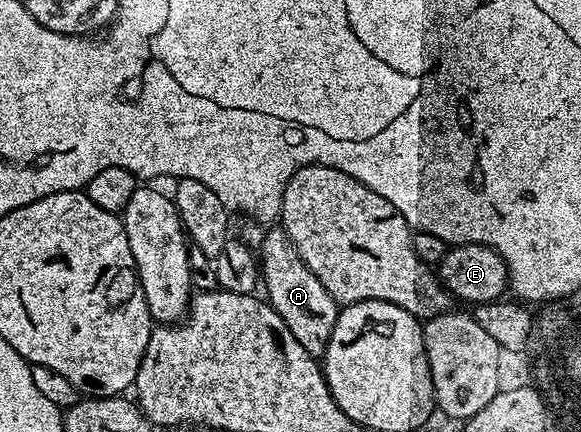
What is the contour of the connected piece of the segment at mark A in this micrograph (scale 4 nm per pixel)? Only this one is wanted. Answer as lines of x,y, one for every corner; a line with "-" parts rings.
272,226
268,229
258,245
258,267
262,273
262,284
268,287
267,303
284,319
290,334
298,338
302,350
314,357
323,357
328,335
336,321
336,300
328,293
326,286
322,286
322,282
310,274
306,262
300,260
298,250
290,242
283,227

